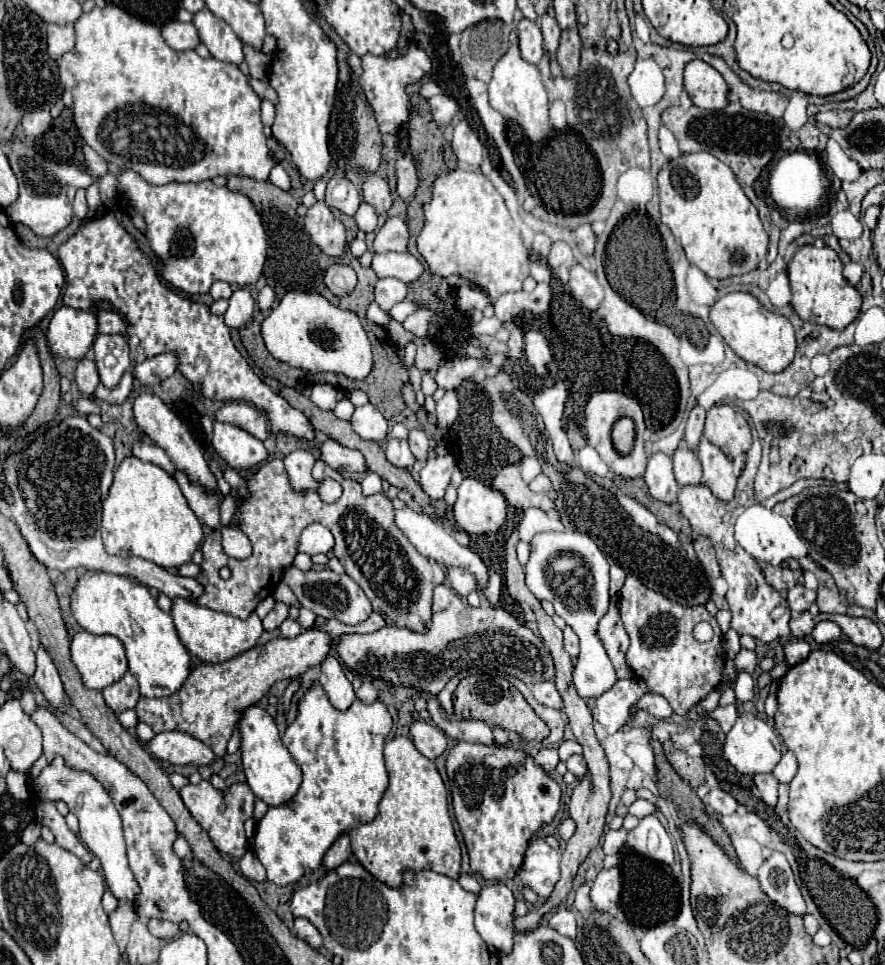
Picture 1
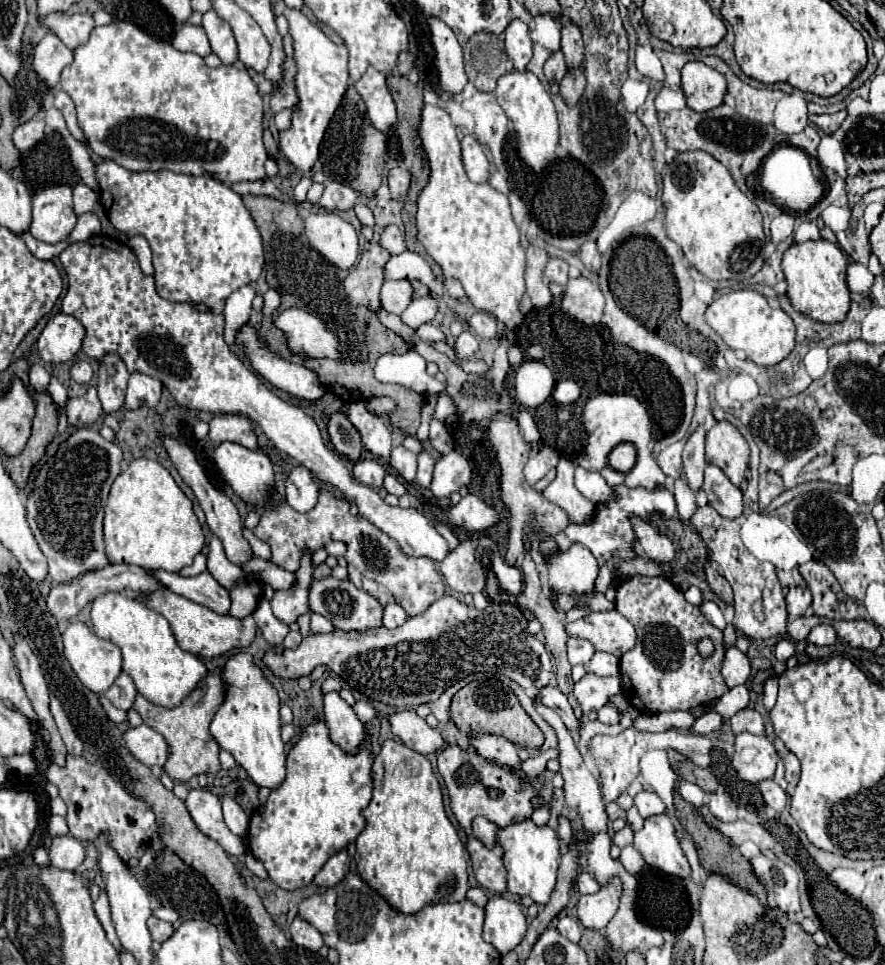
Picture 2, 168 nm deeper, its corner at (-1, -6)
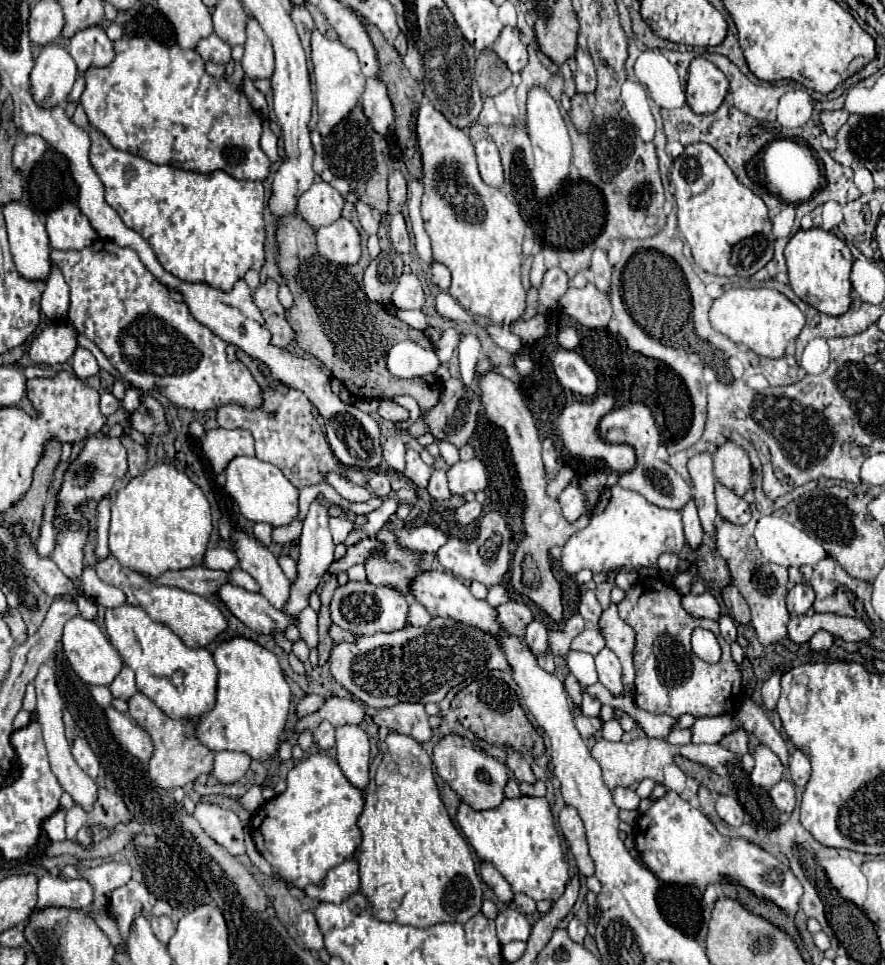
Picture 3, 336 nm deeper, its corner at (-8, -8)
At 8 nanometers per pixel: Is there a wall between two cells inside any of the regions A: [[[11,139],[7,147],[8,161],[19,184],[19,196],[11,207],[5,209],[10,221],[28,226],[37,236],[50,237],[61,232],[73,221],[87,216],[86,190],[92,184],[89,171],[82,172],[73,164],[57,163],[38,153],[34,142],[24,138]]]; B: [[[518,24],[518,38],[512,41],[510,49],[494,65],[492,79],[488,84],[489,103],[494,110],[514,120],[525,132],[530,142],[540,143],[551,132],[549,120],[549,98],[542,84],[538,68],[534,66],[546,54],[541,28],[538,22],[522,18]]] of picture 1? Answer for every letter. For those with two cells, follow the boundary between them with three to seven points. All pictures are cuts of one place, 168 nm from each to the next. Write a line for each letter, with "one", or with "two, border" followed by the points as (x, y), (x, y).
A: two, border (84, 189), (81, 187), (74, 194), (72, 211), (75, 216)
B: two, border (517, 39), (516, 42), (520, 54), (529, 63), (534, 64)

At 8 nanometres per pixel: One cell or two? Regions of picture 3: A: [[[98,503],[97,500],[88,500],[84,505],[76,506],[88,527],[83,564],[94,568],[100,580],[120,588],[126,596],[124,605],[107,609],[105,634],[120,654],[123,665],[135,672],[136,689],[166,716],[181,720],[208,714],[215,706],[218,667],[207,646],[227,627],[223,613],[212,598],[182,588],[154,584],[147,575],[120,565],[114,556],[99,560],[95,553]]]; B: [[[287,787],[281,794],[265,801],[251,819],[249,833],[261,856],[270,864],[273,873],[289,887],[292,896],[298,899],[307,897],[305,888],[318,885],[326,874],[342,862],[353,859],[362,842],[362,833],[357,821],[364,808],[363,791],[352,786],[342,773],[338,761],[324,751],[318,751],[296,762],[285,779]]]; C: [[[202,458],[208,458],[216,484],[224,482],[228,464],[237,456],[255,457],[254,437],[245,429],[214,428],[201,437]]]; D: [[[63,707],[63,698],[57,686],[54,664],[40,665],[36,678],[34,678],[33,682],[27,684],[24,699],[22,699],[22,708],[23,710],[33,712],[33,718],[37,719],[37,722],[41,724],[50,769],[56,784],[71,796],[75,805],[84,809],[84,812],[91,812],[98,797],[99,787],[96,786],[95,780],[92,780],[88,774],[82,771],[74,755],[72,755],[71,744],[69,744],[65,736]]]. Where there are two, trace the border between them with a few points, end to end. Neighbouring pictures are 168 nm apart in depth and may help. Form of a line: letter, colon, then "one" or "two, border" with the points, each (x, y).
A: two, border (126, 603), (141, 607), (153, 619), (167, 626), (189, 647), (206, 647)
B: one
C: one
D: two, border (33, 682), (36, 694), (36, 706), (33, 713)

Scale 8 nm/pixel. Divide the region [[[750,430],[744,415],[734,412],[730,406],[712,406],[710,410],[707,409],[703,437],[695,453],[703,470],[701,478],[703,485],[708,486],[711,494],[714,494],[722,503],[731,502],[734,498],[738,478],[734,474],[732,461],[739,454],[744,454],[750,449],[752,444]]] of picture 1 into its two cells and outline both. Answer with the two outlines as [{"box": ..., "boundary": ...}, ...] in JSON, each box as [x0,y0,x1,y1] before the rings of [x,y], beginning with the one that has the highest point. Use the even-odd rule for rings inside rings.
[{"box":[703,406,752,459],"boundary":[[[712,406],[707,409],[703,437],[720,448],[729,459],[744,454],[752,444],[750,426],[744,415],[734,412],[730,406]]]},{"box":[695,437,738,503],"boundary":[[[705,437],[700,439],[695,453],[703,470],[701,478],[703,485],[710,488],[711,494],[714,494],[717,500],[721,500],[722,503],[731,502],[735,495],[738,480],[732,466],[733,459],[725,456],[720,448],[714,446]]]}]

